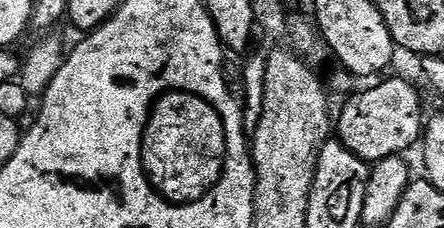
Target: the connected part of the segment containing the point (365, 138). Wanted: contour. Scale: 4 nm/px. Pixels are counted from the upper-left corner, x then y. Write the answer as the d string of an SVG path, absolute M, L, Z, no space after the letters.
M403 78L378 82L371 84L376 86L368 90L352 93L346 99L348 102L344 104L343 111L337 114L338 141L368 164L406 155L406 150L422 139L425 129L423 98L415 91L414 84Z

